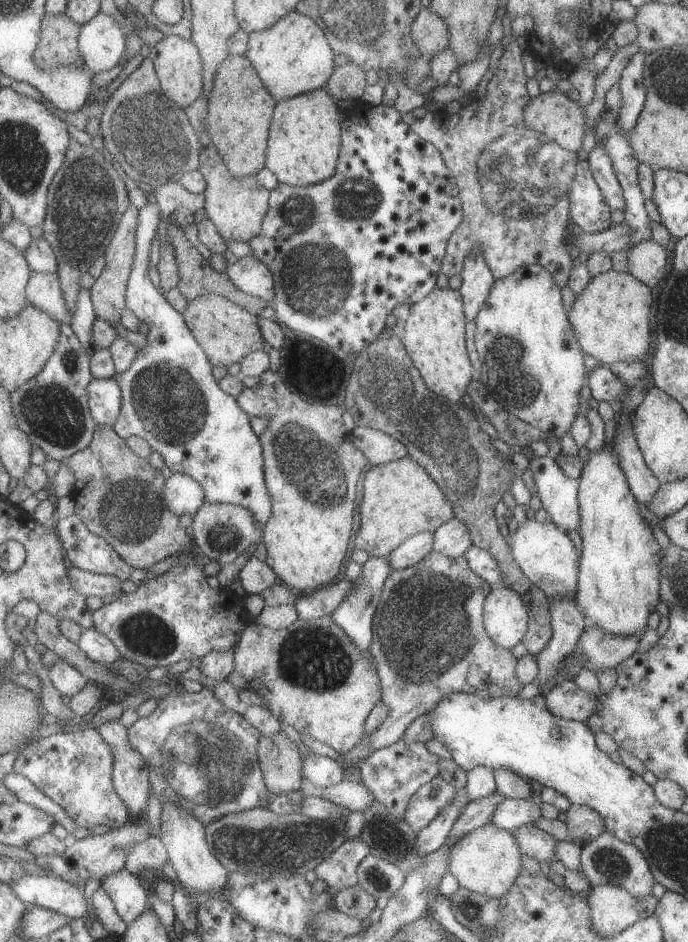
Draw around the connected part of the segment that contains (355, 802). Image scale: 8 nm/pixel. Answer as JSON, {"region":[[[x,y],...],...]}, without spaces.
{"region":[[[303,779],[300,790],[305,795],[315,795],[338,805],[349,807],[353,811],[363,811],[376,799],[365,784],[354,783],[349,779],[338,785],[320,787],[309,779]]]}

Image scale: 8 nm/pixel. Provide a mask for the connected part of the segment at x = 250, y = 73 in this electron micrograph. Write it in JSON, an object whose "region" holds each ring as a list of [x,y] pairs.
{"region":[[[231,55],[216,74],[214,91],[209,98],[209,132],[217,145],[221,156],[236,177],[255,177],[266,167],[266,154],[270,140],[271,123],[274,120],[278,100],[271,94],[267,85],[259,76],[258,70],[245,55]]]}

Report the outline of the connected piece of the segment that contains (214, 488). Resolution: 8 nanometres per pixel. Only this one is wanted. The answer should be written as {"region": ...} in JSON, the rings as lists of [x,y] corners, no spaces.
{"region":[[[150,204],[149,206],[140,209],[140,223],[138,226],[138,239],[137,239],[137,250],[135,255],[134,267],[132,268],[132,273],[128,282],[128,307],[137,314],[137,316],[142,320],[143,325],[146,325],[149,330],[147,331],[148,341],[146,347],[143,349],[138,349],[138,355],[135,362],[131,365],[130,369],[127,369],[124,373],[117,373],[114,377],[119,381],[122,386],[123,391],[123,406],[122,414],[119,415],[117,422],[115,422],[115,430],[124,439],[129,439],[130,436],[137,435],[148,440],[148,443],[153,447],[153,450],[160,453],[162,458],[165,460],[166,465],[173,473],[181,473],[184,475],[189,475],[199,481],[199,484],[203,485],[206,492],[206,500],[210,503],[227,503],[232,505],[239,505],[243,508],[247,508],[253,513],[259,528],[264,528],[263,532],[271,520],[274,504],[270,495],[270,490],[268,489],[266,483],[266,460],[264,457],[264,446],[262,440],[258,433],[255,432],[254,426],[252,424],[252,417],[239,406],[239,402],[234,396],[227,394],[222,386],[219,386],[218,380],[215,379],[215,374],[213,374],[213,365],[211,364],[210,357],[207,356],[205,349],[199,344],[199,341],[195,338],[194,333],[187,324],[184,313],[181,314],[178,310],[175,310],[167,298],[160,294],[159,290],[155,288],[155,284],[150,279],[150,265],[149,258],[151,258],[151,242],[157,234],[157,229],[160,226],[161,216],[159,216],[159,211],[161,213],[161,208],[158,206]]]}

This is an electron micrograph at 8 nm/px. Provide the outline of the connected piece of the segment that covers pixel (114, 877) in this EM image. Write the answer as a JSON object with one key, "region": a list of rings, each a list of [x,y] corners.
{"region":[[[127,868],[108,874],[100,882],[126,924],[141,916],[150,906],[149,898],[152,892],[147,889],[139,876]]]}

